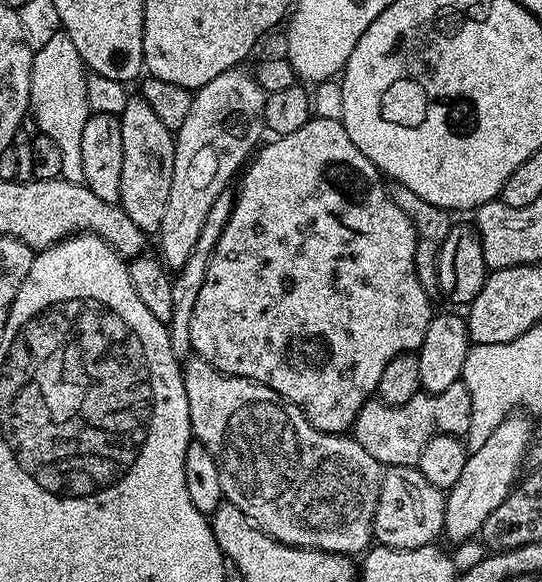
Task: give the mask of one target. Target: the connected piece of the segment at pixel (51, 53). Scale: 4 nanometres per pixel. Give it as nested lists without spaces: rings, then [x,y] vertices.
[[[64,30],[57,31],[43,47],[33,53],[31,90],[29,91],[31,116],[37,119],[36,131],[52,138],[63,154],[61,179],[72,184],[84,184],[83,178],[83,126],[87,126],[91,111],[88,104],[88,75],[75,42]]]

